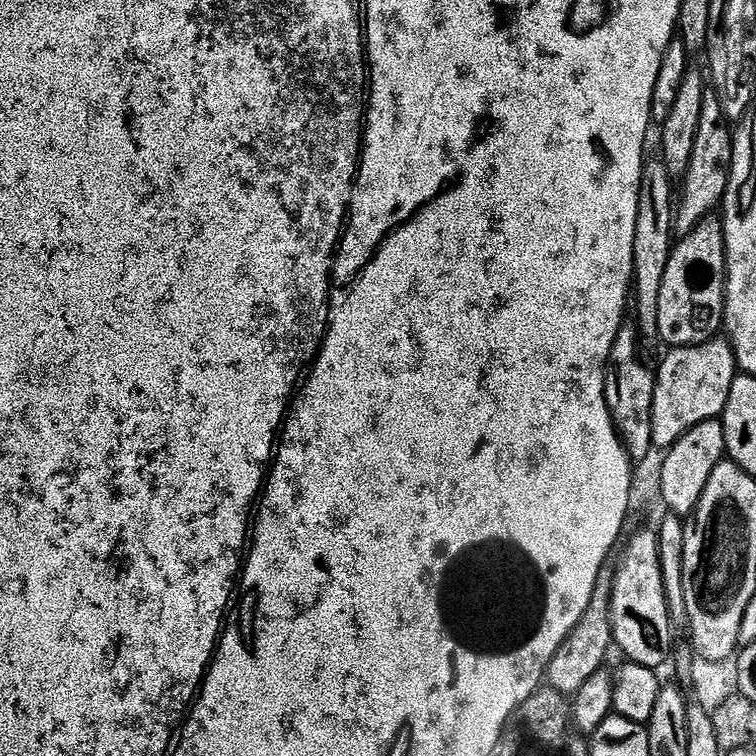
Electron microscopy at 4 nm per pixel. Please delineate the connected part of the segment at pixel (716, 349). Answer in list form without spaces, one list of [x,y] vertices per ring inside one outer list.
[[[713,338],[693,348],[674,348],[667,354],[660,373],[654,376],[652,443],[660,450],[671,448],[694,426],[723,417],[730,386],[738,375],[736,351],[724,338]]]

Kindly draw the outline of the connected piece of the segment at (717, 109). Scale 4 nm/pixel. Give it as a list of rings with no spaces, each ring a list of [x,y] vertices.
[[[716,90],[705,91],[693,154],[690,155],[688,172],[682,176],[684,193],[681,196],[679,193],[678,207],[674,212],[674,232],[677,237],[689,236],[705,217],[719,209],[728,189],[734,158],[734,132],[731,127],[728,129],[728,124],[724,121],[724,105],[725,101]]]

